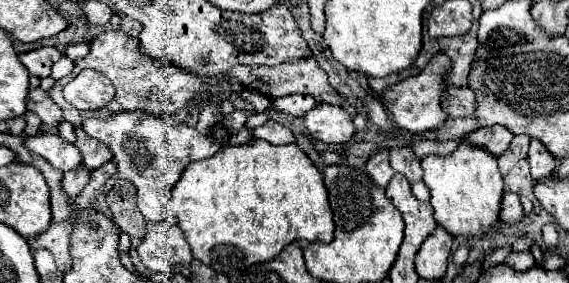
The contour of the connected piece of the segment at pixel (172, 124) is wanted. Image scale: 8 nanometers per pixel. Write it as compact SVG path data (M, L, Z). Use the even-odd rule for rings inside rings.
M121 111L99 119L85 119L83 131L93 139L103 141L113 151L113 161L117 163L115 179L129 179L137 187L139 211L145 219L157 223L167 217L169 195L173 185L181 179L183 169L191 161L207 159L221 149L217 139L201 135L185 123L141 111Z

